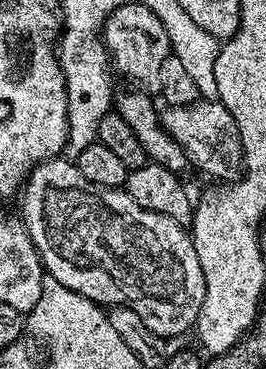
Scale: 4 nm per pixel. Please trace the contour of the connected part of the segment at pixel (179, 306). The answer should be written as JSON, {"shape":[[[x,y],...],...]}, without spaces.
{"shape":[[[62,156],[38,163],[30,171],[24,185],[21,187],[21,194],[22,218],[26,221],[24,229],[30,235],[32,245],[38,249],[38,256],[41,258],[45,273],[49,277],[60,280],[60,284],[64,284],[64,288],[72,288],[72,292],[97,302],[103,308],[111,306],[132,308],[132,312],[136,312],[136,316],[140,316],[140,320],[144,320],[144,324],[148,324],[148,328],[152,328],[152,332],[156,332],[160,337],[167,340],[173,340],[177,334],[182,334],[185,330],[193,331],[195,329],[200,316],[200,308],[204,304],[204,272],[200,268],[200,256],[196,256],[196,248],[191,235],[180,224],[176,224],[176,220],[140,208],[140,204],[136,204],[136,200],[132,200],[132,196],[128,196],[125,189],[104,188],[84,180],[84,176],[80,176],[77,165]]]}

